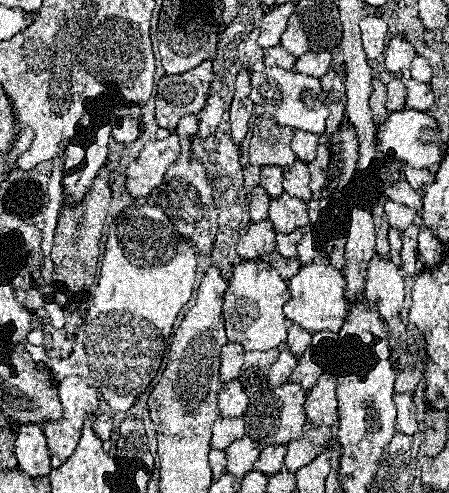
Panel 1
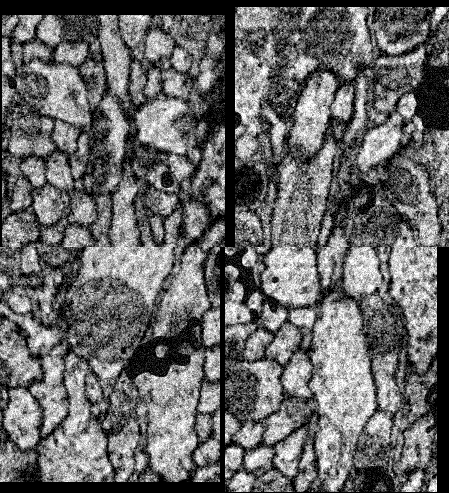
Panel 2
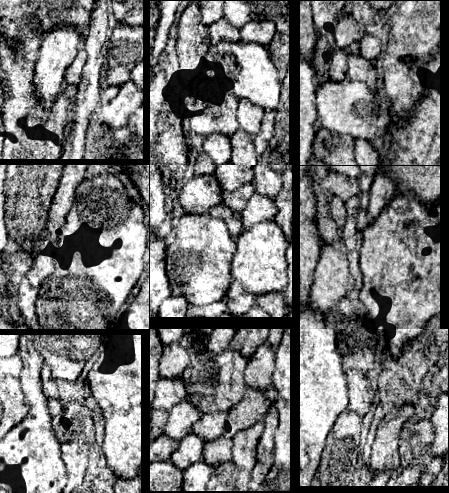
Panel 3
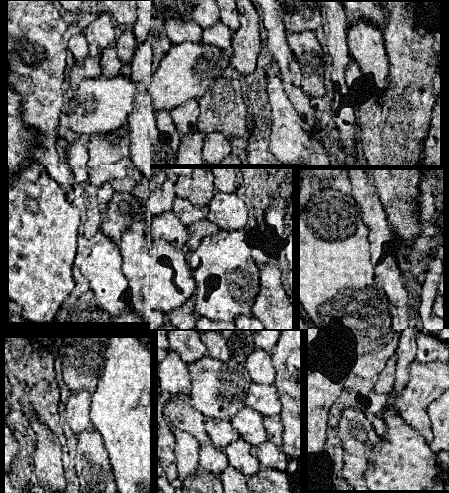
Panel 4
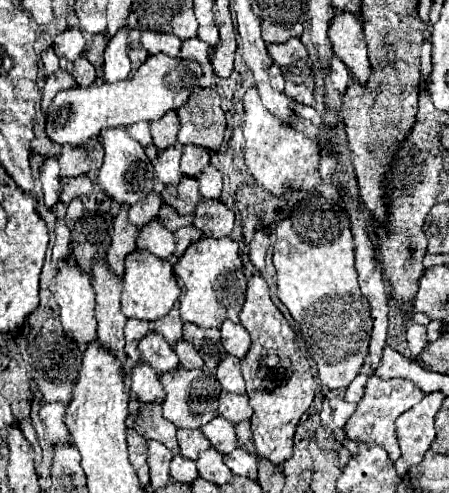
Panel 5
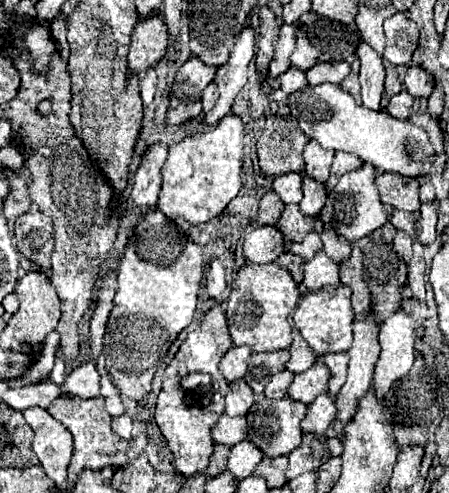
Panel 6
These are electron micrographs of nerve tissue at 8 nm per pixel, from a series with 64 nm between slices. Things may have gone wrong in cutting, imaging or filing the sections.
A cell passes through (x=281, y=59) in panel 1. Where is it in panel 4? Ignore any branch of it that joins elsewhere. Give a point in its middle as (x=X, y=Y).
(x=220, y=36)

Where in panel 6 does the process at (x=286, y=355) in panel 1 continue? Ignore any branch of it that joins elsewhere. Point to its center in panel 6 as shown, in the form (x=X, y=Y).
(x=277, y=385)

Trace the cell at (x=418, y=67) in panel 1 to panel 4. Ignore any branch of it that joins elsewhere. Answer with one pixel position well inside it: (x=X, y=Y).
(x=79, y=45)

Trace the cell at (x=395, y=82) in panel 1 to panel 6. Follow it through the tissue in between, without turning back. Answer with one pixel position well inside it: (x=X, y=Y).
(x=398, y=106)

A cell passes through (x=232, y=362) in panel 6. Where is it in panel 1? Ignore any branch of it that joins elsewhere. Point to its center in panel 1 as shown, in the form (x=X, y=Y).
(x=232, y=355)

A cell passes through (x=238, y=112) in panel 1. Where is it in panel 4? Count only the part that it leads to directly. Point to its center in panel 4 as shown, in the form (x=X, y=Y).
(x=247, y=42)

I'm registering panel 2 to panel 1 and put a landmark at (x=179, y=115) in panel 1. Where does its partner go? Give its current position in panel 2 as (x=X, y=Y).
(x=397, y=99)

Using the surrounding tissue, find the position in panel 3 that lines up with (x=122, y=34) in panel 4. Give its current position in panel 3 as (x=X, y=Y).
(x=324, y=38)

